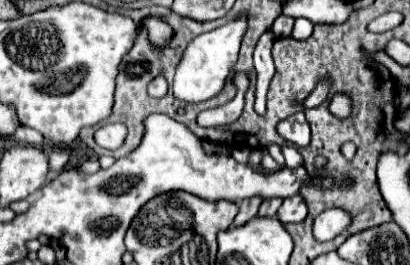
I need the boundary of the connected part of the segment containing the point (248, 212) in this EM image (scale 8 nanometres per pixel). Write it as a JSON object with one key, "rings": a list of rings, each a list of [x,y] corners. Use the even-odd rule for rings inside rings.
{"rings":[[[256,197],[242,201],[242,205],[240,205],[240,211],[238,211],[238,215],[234,217],[234,223],[232,223],[232,225],[240,227],[240,225],[248,223],[250,219],[254,219],[254,217],[256,217],[256,213],[258,213],[258,207],[260,207],[260,203],[262,203],[262,199],[256,199]]]}

